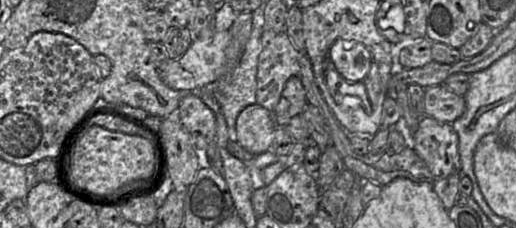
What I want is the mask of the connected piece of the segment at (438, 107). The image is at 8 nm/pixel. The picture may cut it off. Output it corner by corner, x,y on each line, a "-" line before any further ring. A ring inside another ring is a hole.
444,85
425,89
424,114
442,123
453,123
466,109
463,96
459,96

